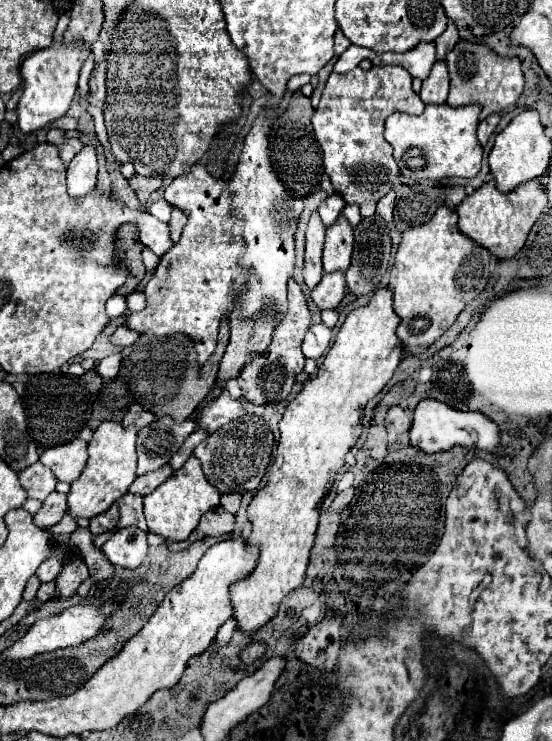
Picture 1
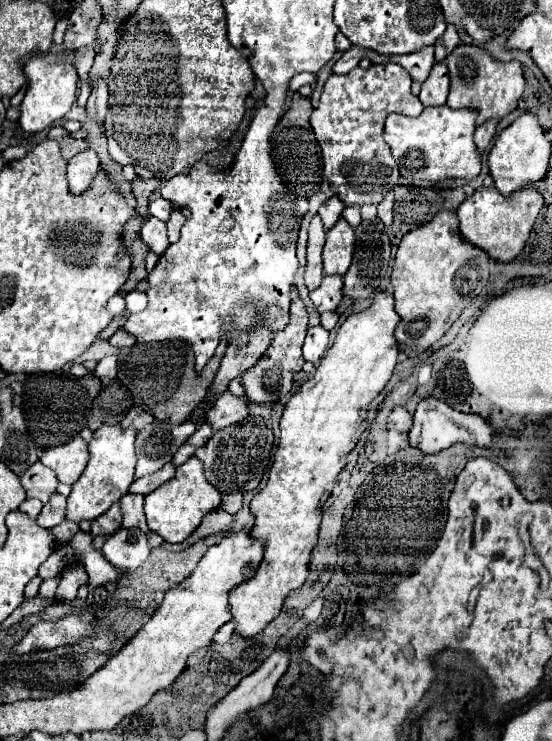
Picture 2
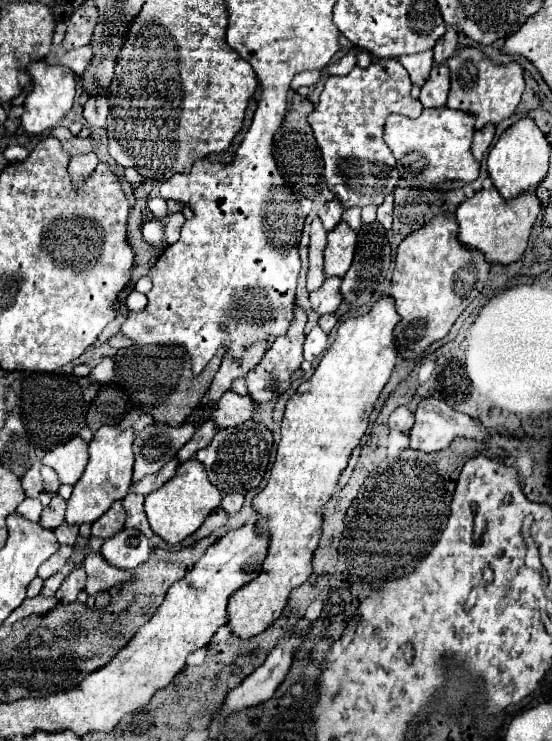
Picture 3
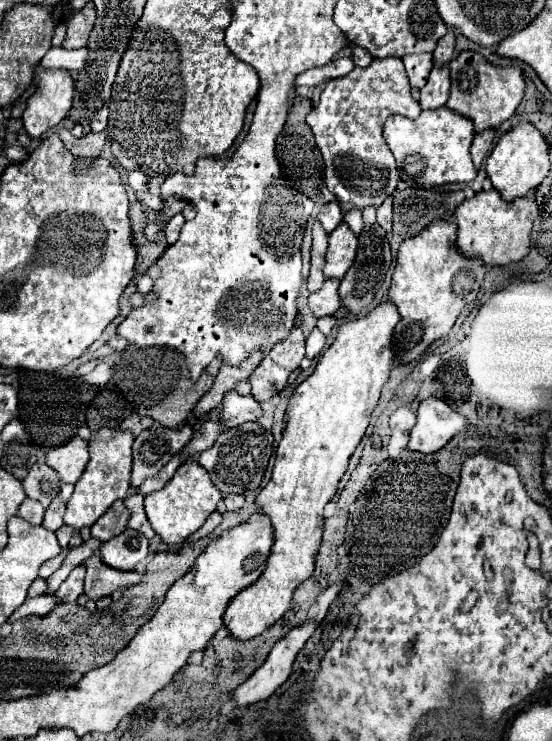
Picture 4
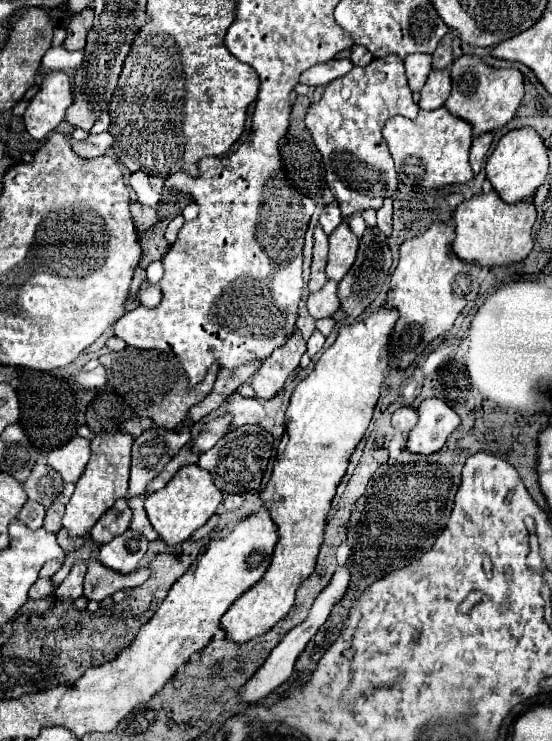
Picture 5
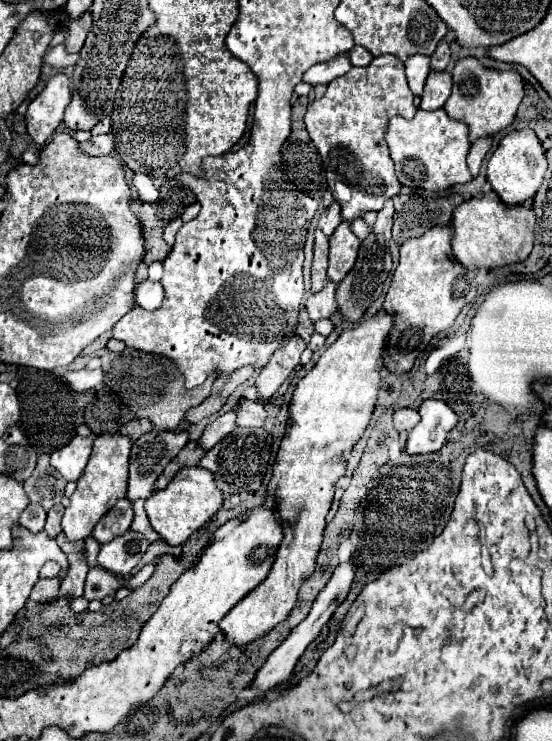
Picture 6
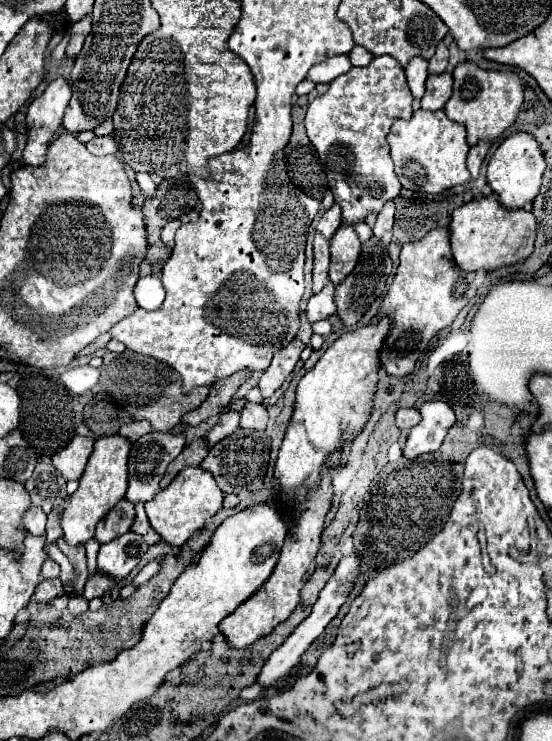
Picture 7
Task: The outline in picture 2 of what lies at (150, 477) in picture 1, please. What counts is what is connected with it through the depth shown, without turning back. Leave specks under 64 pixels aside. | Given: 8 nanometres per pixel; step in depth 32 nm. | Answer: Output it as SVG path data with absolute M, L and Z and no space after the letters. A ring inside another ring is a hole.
M168 462L168 464L164 464L164 468L160 468L158 472L134 480L132 486L130 486L130 492L132 492L132 494L144 494L144 496L146 496L146 494L150 494L152 490L156 490L158 486L162 486L166 480L170 480L170 478L174 476L174 470L176 470L176 466L174 466L172 462Z

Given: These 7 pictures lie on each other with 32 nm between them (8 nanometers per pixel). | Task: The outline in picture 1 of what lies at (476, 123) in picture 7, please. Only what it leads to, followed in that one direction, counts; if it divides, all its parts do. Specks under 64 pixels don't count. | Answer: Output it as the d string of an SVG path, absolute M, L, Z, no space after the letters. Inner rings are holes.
M460 40L452 52L446 56L446 66L450 72L450 94L448 104L458 108L464 104L478 104L482 108L480 120L488 118L490 114L504 114L510 112L516 100L524 90L524 76L522 76L522 62L518 58L500 58L486 46Z

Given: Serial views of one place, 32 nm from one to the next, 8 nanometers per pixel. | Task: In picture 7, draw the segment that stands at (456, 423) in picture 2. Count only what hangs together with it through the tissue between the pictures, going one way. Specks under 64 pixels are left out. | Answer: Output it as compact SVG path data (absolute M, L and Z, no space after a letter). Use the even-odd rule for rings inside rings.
M424 402L420 406L420 414L422 422L410 430L408 440L402 448L402 454L410 460L418 458L420 454L436 452L444 442L446 432L454 424L454 412L446 402Z

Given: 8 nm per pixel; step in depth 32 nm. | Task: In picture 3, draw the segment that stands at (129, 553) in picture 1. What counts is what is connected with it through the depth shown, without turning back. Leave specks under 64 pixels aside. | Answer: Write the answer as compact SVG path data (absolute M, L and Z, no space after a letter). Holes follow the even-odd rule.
M124 528L102 544L100 554L108 564L116 568L134 570L136 566L148 560L150 544L142 532L136 532L134 528Z

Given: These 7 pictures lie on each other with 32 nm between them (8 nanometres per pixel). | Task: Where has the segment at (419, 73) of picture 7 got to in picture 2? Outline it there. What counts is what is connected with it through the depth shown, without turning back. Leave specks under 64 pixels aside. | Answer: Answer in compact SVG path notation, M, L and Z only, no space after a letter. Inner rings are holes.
M424 48L424 50L414 52L414 54L396 56L394 62L402 64L408 70L408 74L412 76L412 80L422 84L434 66L434 48Z

